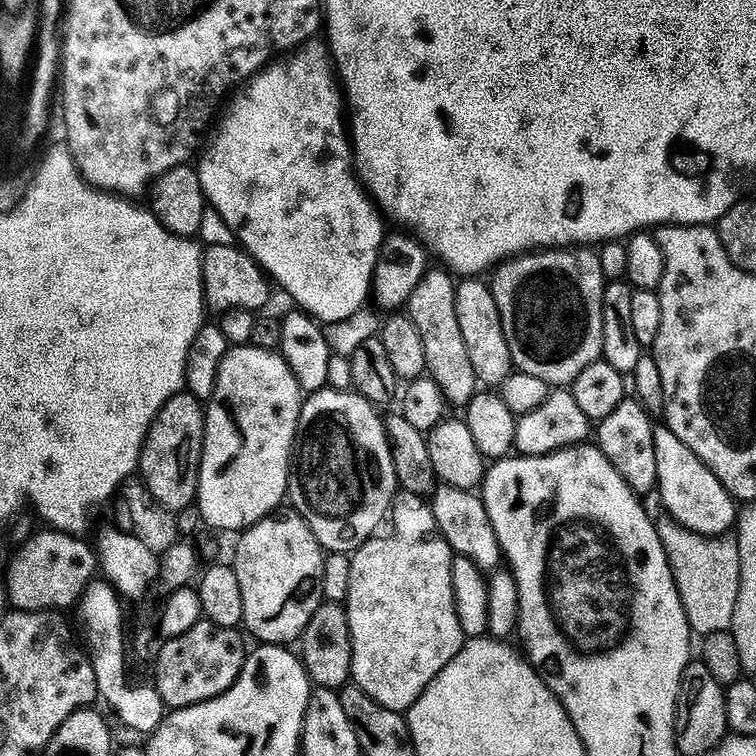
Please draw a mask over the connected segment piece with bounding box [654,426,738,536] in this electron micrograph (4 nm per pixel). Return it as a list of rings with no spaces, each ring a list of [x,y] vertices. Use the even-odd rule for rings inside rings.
[[[667,426],[657,427],[654,450],[658,454],[658,497],[664,503],[663,511],[673,520],[703,536],[726,536],[735,529],[738,504],[722,486],[720,479],[706,467]]]

